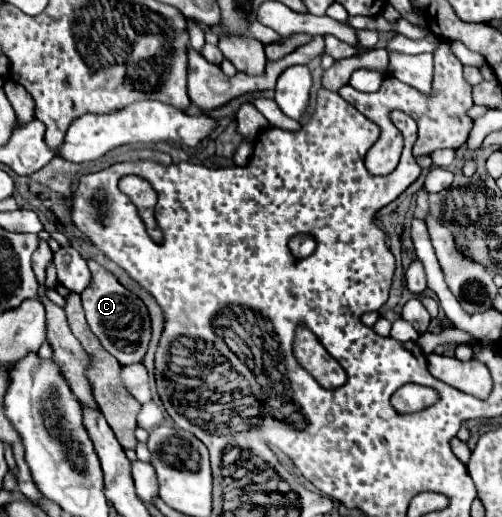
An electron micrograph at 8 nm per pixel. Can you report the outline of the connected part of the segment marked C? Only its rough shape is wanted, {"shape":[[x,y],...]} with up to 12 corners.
{"shape":[[88,260],[86,320],[122,364],[144,360],[146,304]]}

